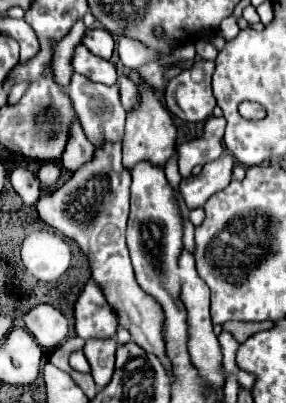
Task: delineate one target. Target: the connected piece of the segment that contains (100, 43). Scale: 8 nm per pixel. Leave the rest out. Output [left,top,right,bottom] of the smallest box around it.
[82,28,114,60]

